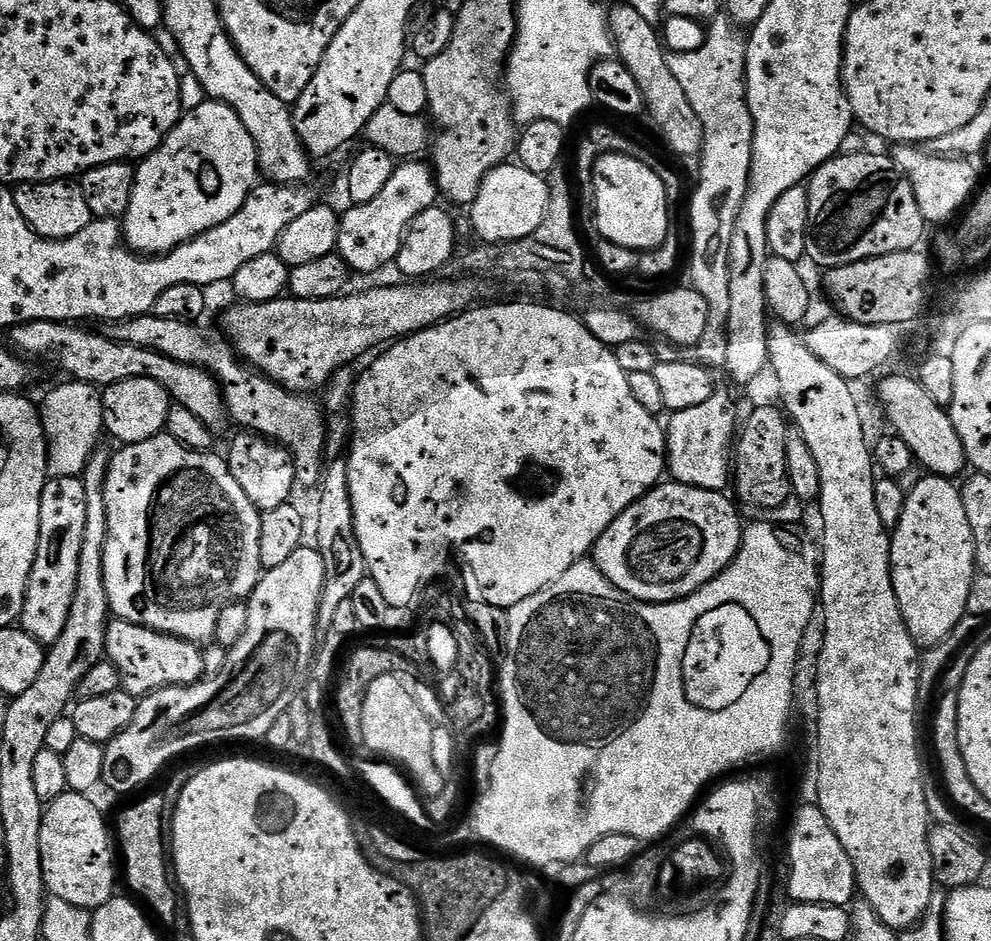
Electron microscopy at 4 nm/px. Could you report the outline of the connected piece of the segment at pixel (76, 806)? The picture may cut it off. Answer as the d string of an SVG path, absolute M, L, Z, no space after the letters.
M67 791L45 807L40 849L44 855L45 889L50 890L51 895L60 896L62 902L70 902L70 906L95 910L117 891L118 864L112 861L112 852L108 849L110 824L88 800L91 799L86 798L85 793Z

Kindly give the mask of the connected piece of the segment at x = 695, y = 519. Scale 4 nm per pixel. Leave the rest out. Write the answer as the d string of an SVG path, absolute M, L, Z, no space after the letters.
M661 482L598 538L594 563L618 590L643 604L682 600L723 572L740 550L740 512L724 492Z

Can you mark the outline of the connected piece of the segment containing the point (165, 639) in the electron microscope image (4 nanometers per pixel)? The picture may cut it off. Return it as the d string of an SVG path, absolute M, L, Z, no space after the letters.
M113 619L109 623L104 654L120 671L123 691L137 698L149 696L160 688L177 688L205 679L202 651L191 640L167 636L164 632L156 632L134 622Z

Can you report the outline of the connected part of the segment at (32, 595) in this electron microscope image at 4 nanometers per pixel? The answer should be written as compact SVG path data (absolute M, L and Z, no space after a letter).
M53 476L42 490L40 499L40 537L38 538L38 554L34 558L32 573L28 579L28 589L24 599L24 609L18 621L19 627L30 634L39 644L51 646L58 642L58 634L62 634L62 626L66 626L66 618L70 614L70 602L74 602L74 586L78 578L78 554L82 550L82 533L86 527L86 486L78 476L62 478Z

